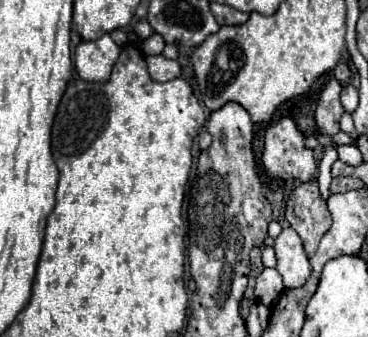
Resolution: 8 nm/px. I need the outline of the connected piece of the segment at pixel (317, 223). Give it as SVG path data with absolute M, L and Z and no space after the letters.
M315 180L299 184L291 192L285 204L285 218L289 220L291 228L295 228L297 234L301 236L305 252L313 256L319 240L331 226L327 202L321 198L321 192Z

